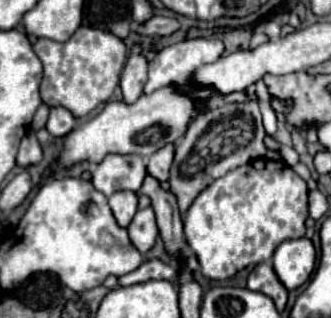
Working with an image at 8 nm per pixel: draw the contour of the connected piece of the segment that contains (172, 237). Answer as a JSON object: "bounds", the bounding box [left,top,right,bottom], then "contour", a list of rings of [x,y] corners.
{"bounds":[138,175,186,259],"contour":[[[146,175],[138,193],[148,195],[152,199],[152,209],[156,213],[158,231],[164,239],[164,245],[168,253],[172,253],[176,259],[182,259],[186,249],[186,239],[182,233],[182,215],[180,215],[176,197],[164,191],[160,187],[160,181],[152,175]]]}

